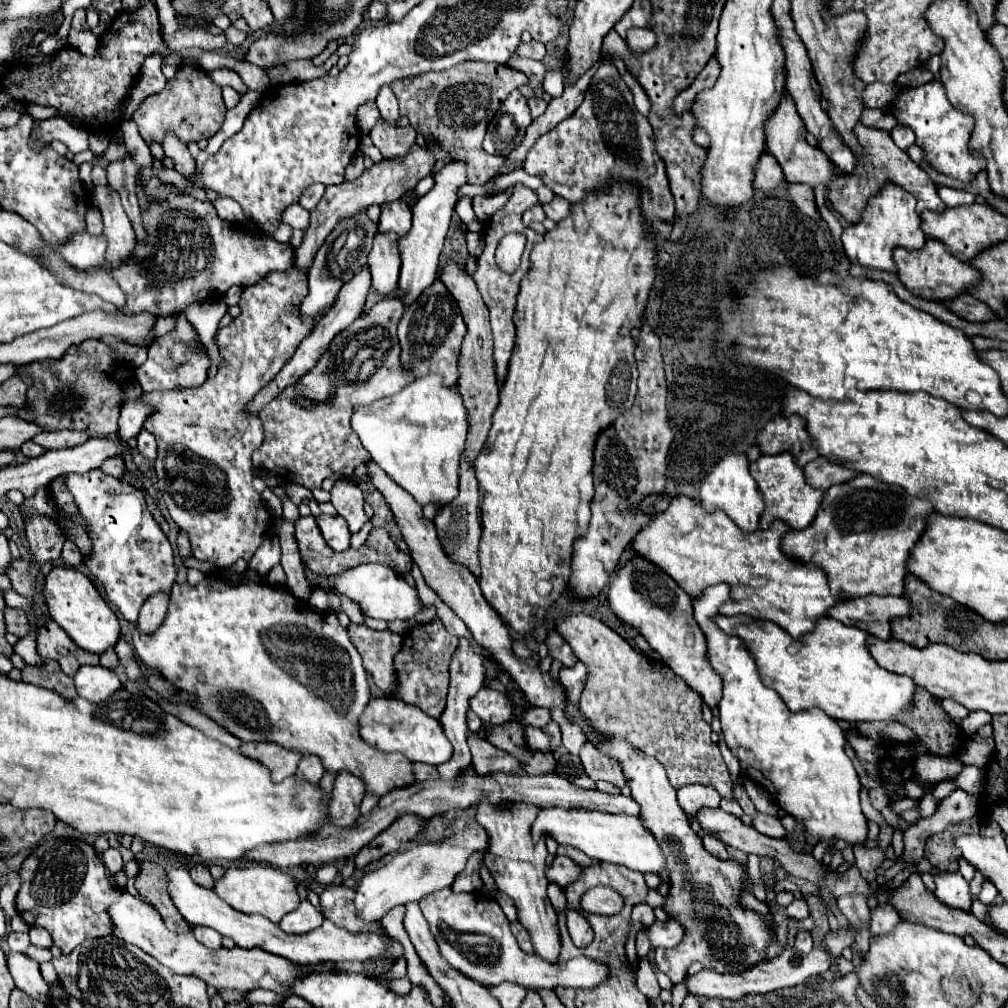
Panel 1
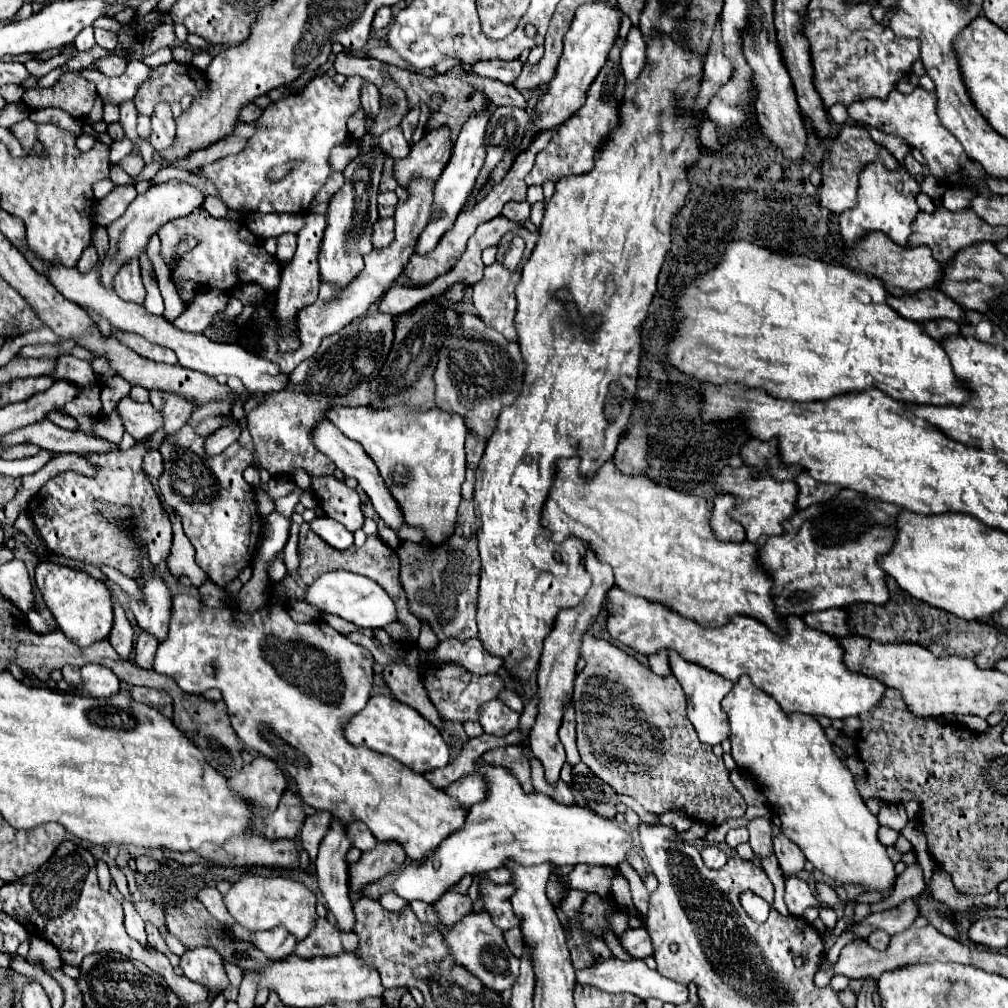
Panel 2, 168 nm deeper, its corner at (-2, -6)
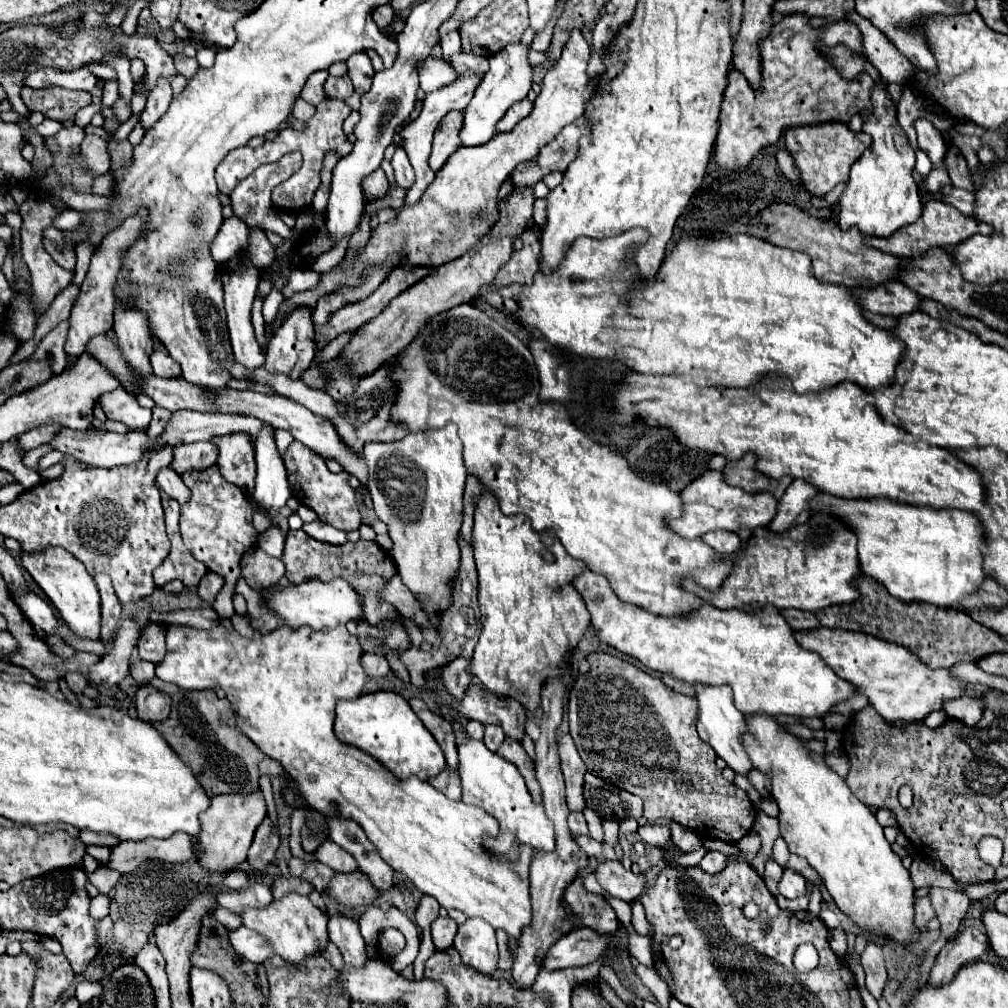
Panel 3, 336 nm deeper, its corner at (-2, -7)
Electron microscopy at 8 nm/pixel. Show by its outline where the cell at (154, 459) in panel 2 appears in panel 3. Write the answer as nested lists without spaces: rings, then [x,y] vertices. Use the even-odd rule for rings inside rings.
[[[164,467],[158,471],[156,475],[156,481],[158,481],[158,487],[172,499],[176,499],[178,503],[184,503],[188,501],[188,489],[186,485],[180,481],[178,473],[172,469],[172,467]]]

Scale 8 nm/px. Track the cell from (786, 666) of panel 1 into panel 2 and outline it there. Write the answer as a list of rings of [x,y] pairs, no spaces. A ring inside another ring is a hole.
[[[618,586],[610,588],[606,594],[606,610],[606,630],[624,646],[644,656],[652,656],[658,650],[674,650],[684,660],[732,682],[746,674],[754,686],[770,694],[786,714],[800,712],[826,716],[830,720],[860,716],[874,708],[886,690],[878,680],[850,672],[842,664],[844,650],[838,640],[830,634],[808,628],[794,614],[784,618],[786,636],[770,632],[762,622],[748,616],[732,616],[720,628],[702,628],[696,622],[670,612],[666,606],[622,592]]]

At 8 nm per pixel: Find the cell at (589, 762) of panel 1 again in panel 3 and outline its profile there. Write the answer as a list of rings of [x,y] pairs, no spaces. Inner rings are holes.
[[[590,653],[586,659],[590,663],[590,671],[576,679],[568,699],[570,735],[578,745],[578,753],[584,759],[586,769],[640,797],[644,803],[644,817],[648,821],[666,817],[692,829],[702,839],[716,837],[728,843],[738,843],[746,833],[750,833],[756,821],[756,809],[742,789],[722,777],[722,771],[716,767],[714,749],[698,737],[696,699],[668,689],[662,679],[644,673],[620,657]]]

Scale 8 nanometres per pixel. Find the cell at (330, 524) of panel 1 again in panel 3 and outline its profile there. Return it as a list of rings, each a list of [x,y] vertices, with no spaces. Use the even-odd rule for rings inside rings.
[[[316,519],[314,523],[306,523],[302,527],[310,537],[314,537],[316,541],[326,541],[326,543],[332,543],[332,545],[344,545],[346,541],[332,541],[332,539],[348,539],[344,531],[332,527],[332,525],[326,525],[324,521]]]

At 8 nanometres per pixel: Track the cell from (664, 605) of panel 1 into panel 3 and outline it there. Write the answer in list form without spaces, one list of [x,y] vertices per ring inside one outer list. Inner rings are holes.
[[[694,685],[696,689],[696,701],[698,701],[698,735],[702,741],[706,741],[708,745],[714,747],[716,755],[722,757],[728,767],[732,767],[736,773],[746,775],[752,765],[750,759],[746,755],[746,751],[742,749],[742,733],[746,733],[746,721],[744,715],[736,709],[734,705],[734,695],[730,685]]]

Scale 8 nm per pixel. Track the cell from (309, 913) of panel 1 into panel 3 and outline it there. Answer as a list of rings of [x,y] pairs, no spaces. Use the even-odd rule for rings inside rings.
[[[248,927],[230,931],[230,943],[242,957],[246,957],[248,961],[254,961],[254,963],[264,963],[268,957],[274,955],[274,949],[270,947],[270,943],[260,933],[256,933]]]

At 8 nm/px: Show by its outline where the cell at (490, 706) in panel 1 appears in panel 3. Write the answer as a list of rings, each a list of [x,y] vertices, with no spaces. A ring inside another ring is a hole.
[[[486,725],[486,729],[484,729],[484,745],[490,751],[496,751],[502,745],[504,737],[506,735],[504,735],[504,731],[502,731],[500,725]]]

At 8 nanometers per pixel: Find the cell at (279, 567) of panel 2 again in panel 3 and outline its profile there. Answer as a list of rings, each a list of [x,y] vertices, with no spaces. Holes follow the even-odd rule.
[[[254,547],[242,557],[242,577],[252,589],[260,591],[276,585],[284,577],[284,563]]]

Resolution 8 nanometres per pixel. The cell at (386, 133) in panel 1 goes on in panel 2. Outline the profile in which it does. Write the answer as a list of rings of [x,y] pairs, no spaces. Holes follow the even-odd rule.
[[[366,80],[366,84],[362,84],[362,108],[366,110],[366,114],[376,114],[380,110],[380,102],[378,102],[378,88]]]

